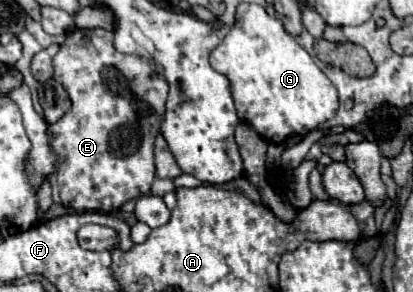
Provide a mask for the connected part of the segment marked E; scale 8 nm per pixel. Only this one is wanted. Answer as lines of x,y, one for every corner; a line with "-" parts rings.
102,28
74,30
54,56
54,78
68,92
72,108
56,124
48,126
48,138
60,160
58,186
62,204
66,208
74,208
76,212
116,212
124,202
140,194
148,194
156,178
154,138
158,136
164,120
168,84
164,76
156,72
150,60
120,54
112,40
114,34

